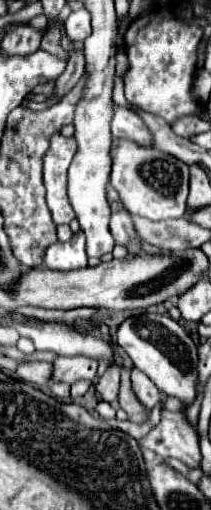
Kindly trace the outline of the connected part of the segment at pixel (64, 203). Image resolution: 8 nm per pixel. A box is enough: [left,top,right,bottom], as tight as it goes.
[44,131,76,225]

